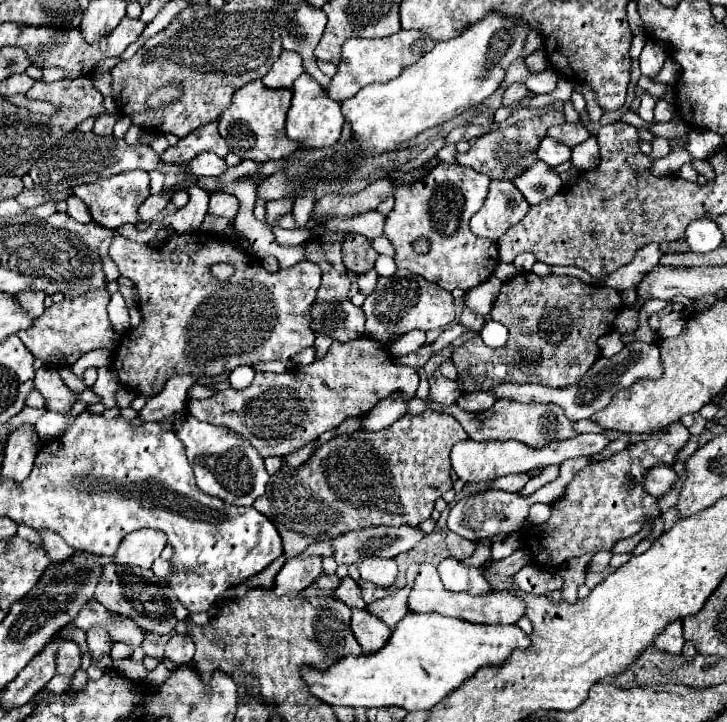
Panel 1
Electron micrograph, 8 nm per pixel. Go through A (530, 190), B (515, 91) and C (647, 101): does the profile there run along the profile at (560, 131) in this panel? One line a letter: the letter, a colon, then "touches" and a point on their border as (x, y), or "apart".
A: apart
B: apart
C: apart

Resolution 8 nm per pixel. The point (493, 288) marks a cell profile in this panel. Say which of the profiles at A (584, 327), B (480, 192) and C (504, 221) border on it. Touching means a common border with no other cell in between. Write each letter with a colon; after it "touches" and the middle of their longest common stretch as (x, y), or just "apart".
A: touches (495, 299)
B: touches (480, 283)
C: apart

